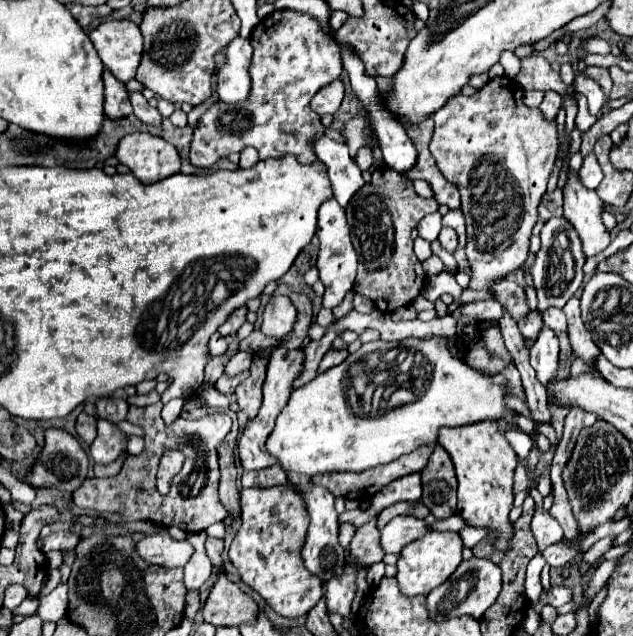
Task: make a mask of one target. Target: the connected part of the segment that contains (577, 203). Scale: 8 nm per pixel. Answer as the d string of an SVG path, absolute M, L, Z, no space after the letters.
M570 172L568 184L564 188L564 218L572 222L574 230L582 240L586 256L596 256L610 244L610 232L600 220L602 200L594 190L586 190L578 174Z

